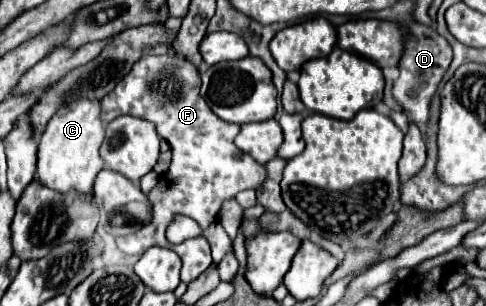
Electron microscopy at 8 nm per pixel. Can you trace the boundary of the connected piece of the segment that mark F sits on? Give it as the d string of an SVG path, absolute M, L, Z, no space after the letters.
M146 54L140 58L140 62L136 62L136 66L132 66L132 70L116 84L116 90L106 94L102 100L102 118L106 124L122 114L154 122L160 138L172 146L172 164L158 180L158 186L154 186L154 190L148 194L152 204L152 220L130 236L118 236L116 244L122 252L134 256L142 256L152 246L176 252L182 260L180 280L192 282L212 264L210 244L204 236L190 238L182 244L170 244L164 236L166 226L172 222L174 214L180 212L196 220L198 226L206 230L216 220L226 198L232 198L248 188L256 190L264 184L266 168L236 148L234 138L240 132L240 126L220 120L208 108L200 96L198 68L180 54Z

